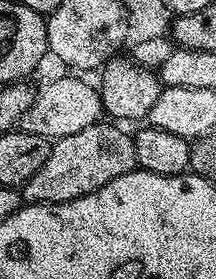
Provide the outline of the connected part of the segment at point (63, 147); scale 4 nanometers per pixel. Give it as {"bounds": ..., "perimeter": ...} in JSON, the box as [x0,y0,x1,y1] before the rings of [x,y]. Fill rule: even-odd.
{"bounds":[22,124,137,205],"perimeter":[[[104,124],[82,127],[78,135],[53,140],[46,163],[42,163],[22,186],[23,200],[33,205],[57,205],[70,199],[82,199],[82,195],[98,191],[98,187],[110,183],[110,179],[118,179],[118,175],[126,175],[137,168],[133,134],[123,133],[119,124]]]}

